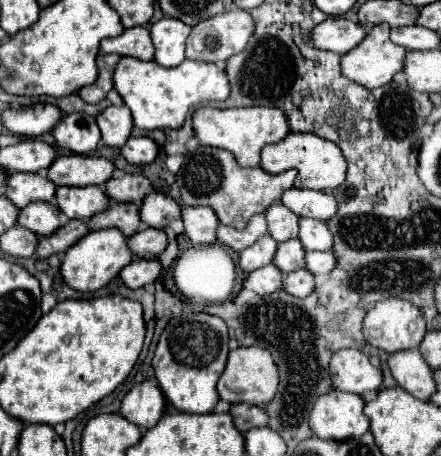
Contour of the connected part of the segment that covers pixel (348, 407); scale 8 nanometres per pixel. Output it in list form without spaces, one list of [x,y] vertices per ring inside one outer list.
[[[330,390],[314,402],[310,430],[324,440],[350,440],[368,432],[368,418],[362,412],[364,400],[358,394]]]

